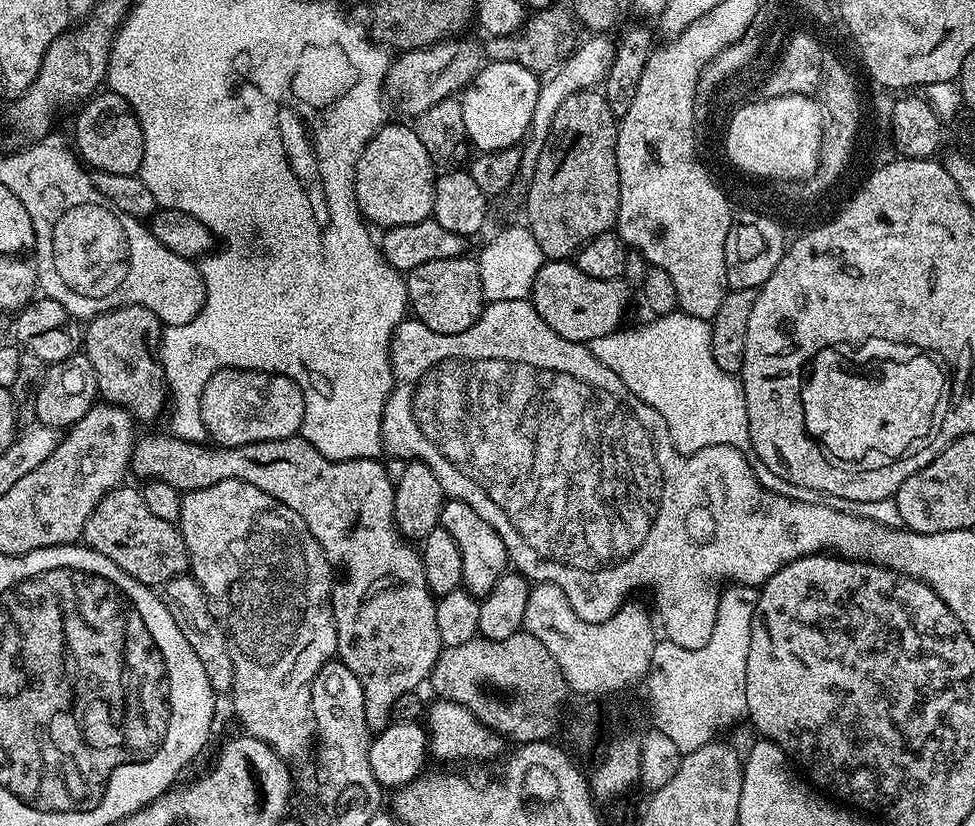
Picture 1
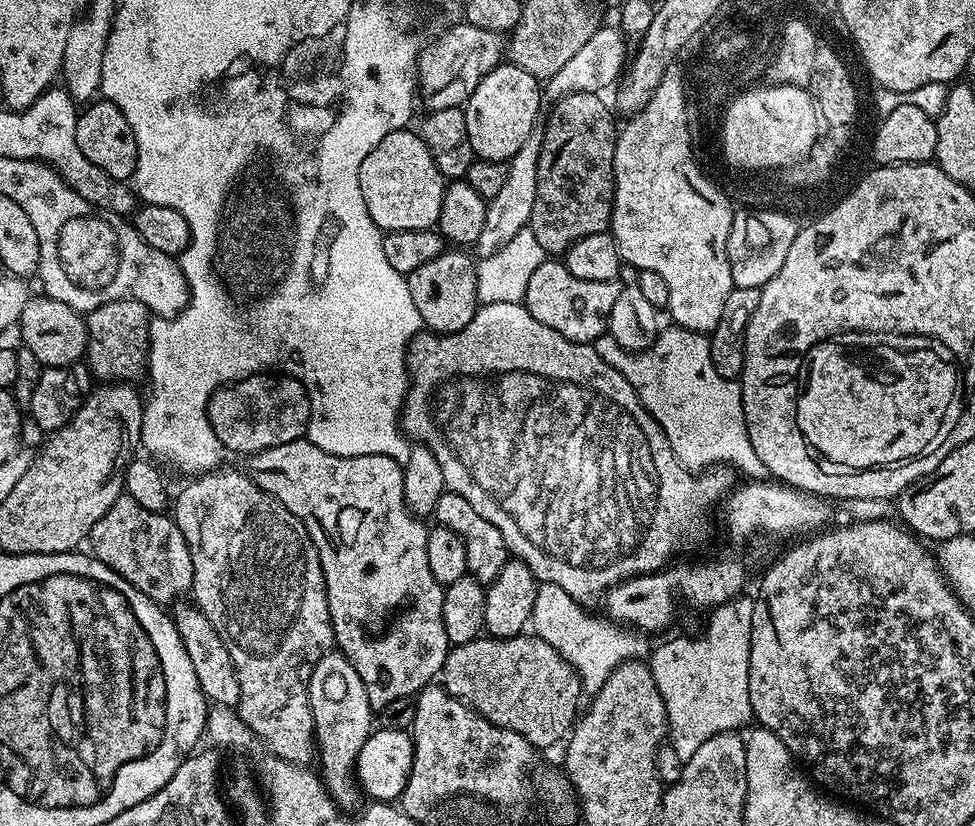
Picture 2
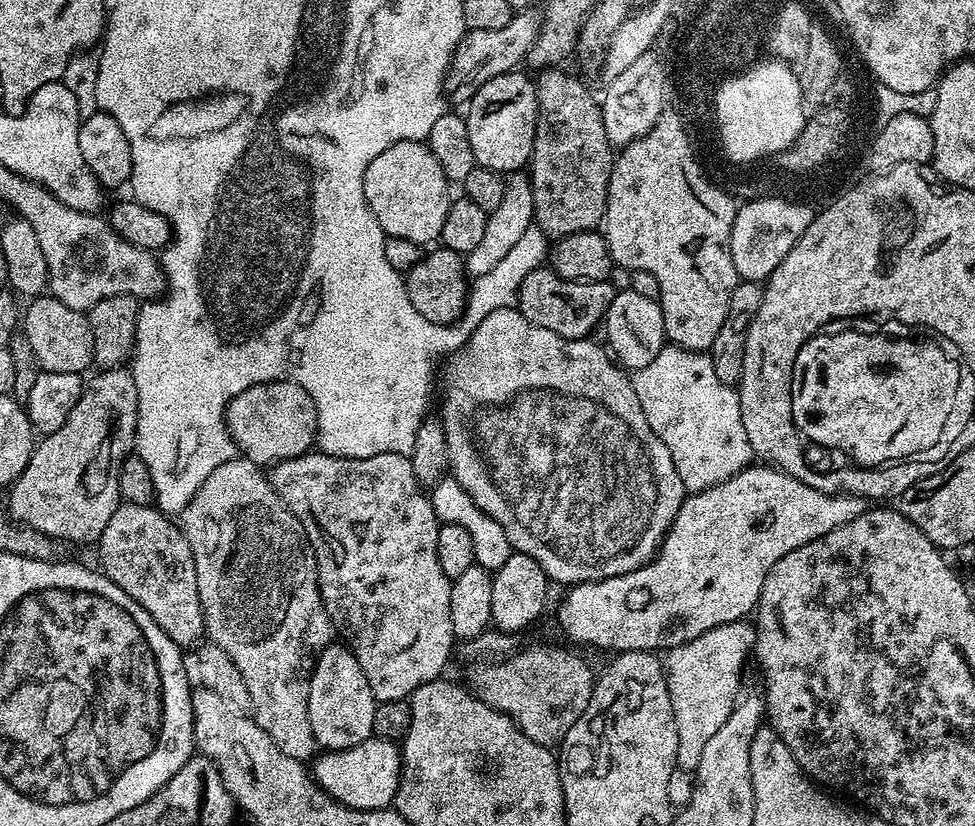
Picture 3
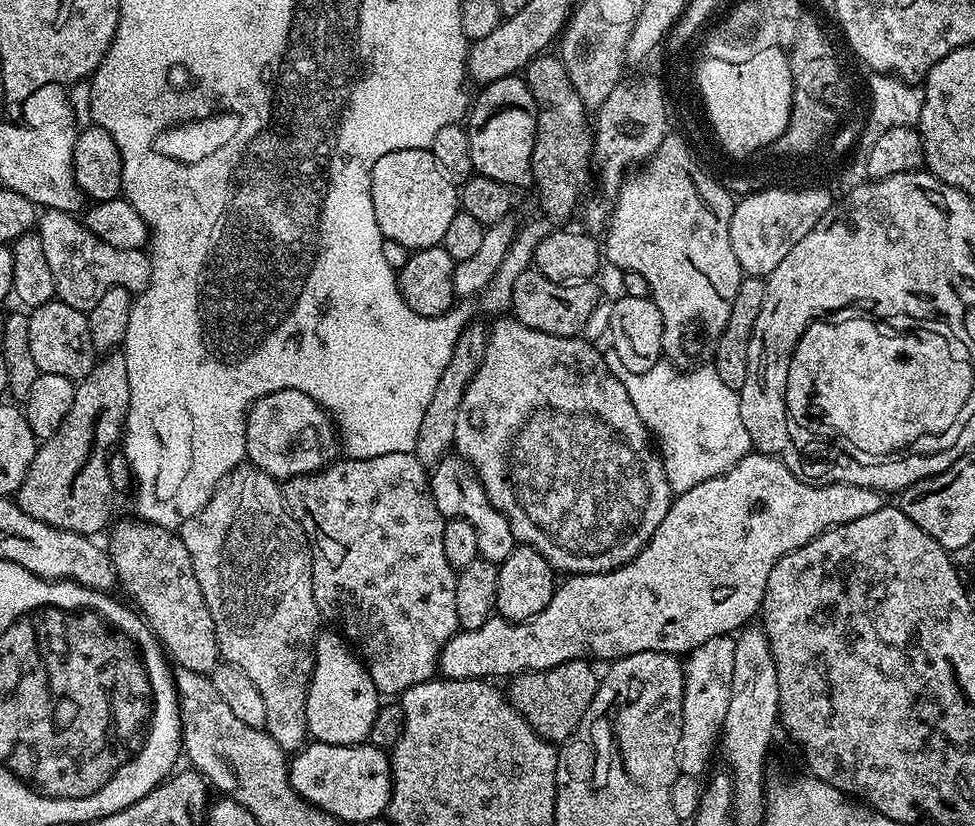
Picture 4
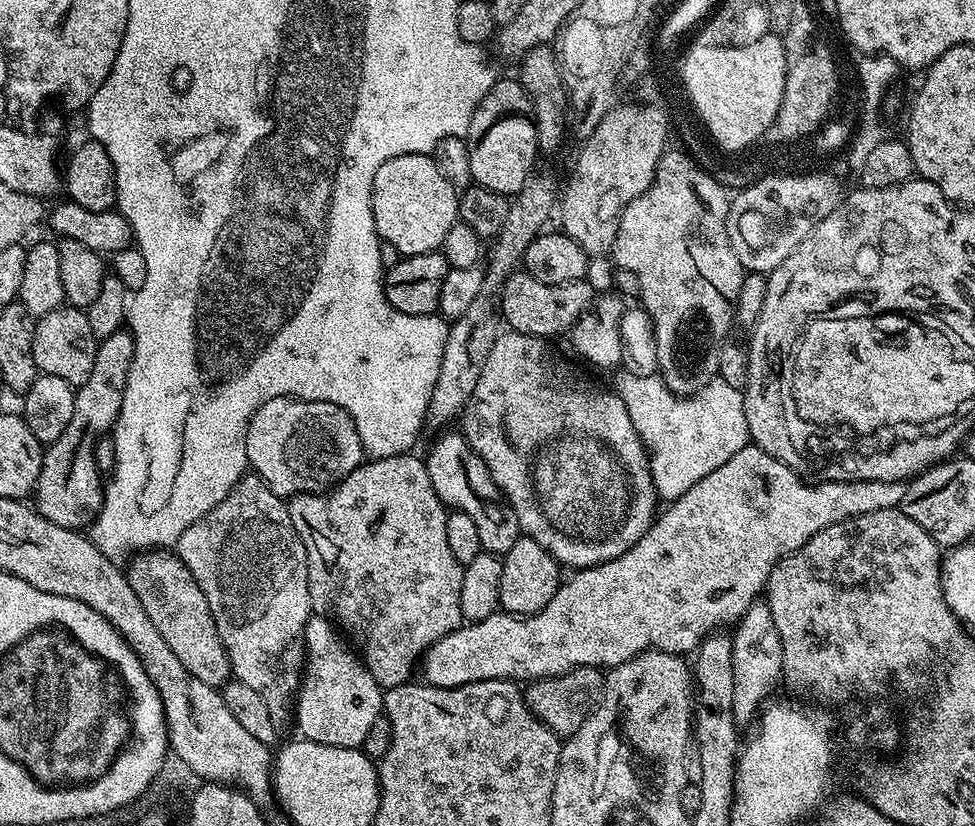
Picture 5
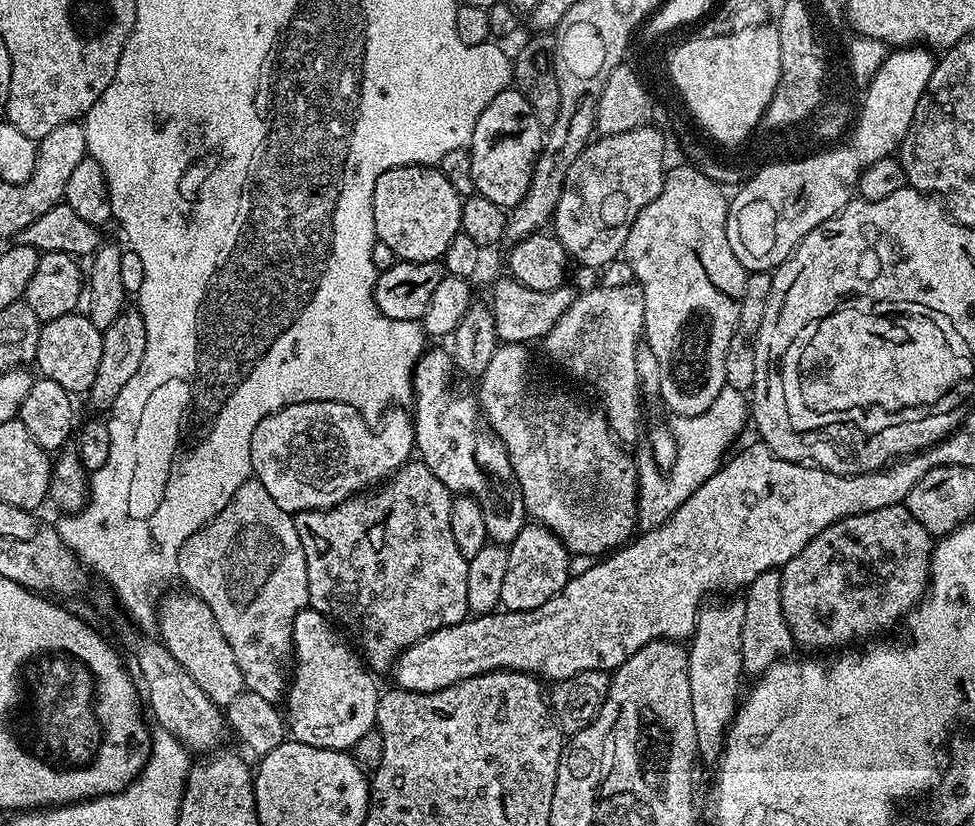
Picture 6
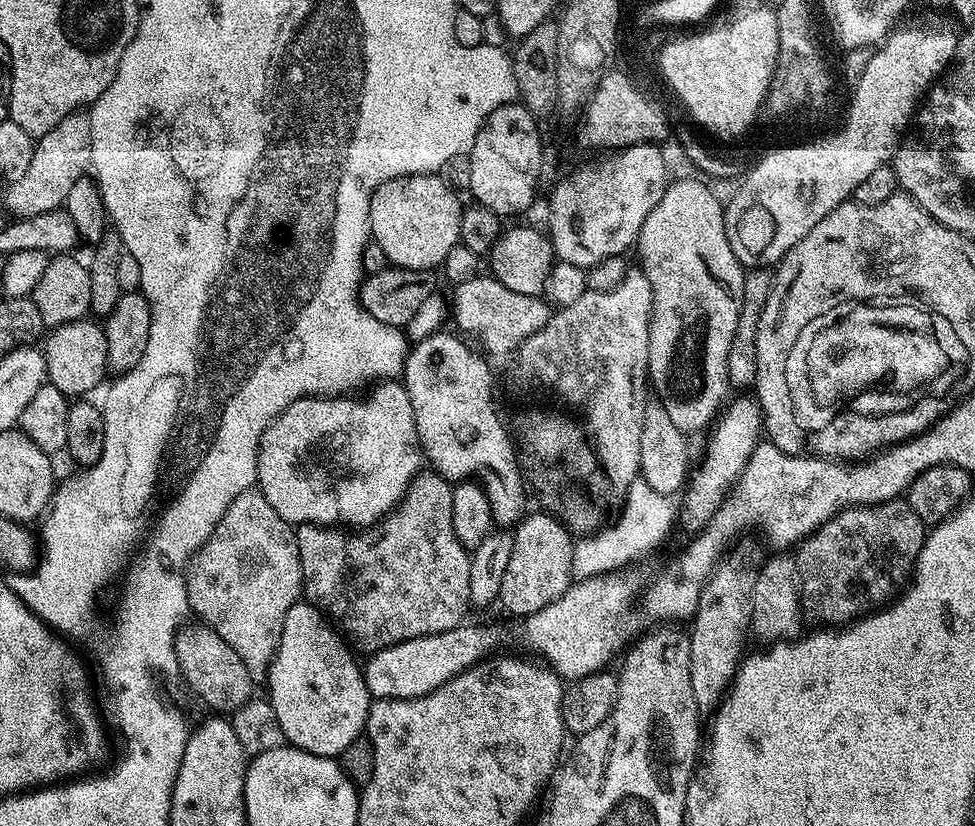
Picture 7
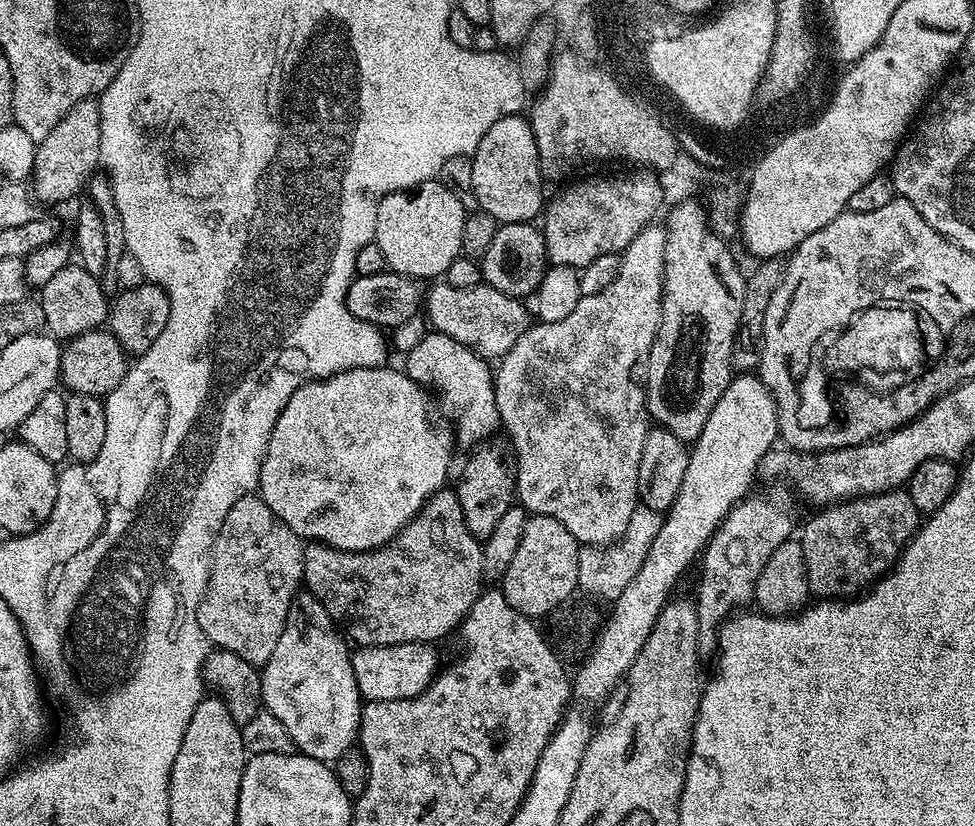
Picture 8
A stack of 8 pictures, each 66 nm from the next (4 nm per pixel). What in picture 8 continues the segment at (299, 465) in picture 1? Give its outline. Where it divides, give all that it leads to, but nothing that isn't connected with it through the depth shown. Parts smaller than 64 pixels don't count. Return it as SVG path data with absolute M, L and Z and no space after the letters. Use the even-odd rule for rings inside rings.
M445 486L425 502L424 508L420 513L390 543L383 544L380 548L374 548L370 552L343 552L337 548L332 548L328 544L309 543L304 550L303 583L306 585L307 591L317 596L322 602L322 606L326 606L332 621L339 622L342 625L347 639L349 641L357 640L355 642L357 645L373 648L374 646L386 646L387 644L426 644L437 642L436 640L450 635L451 632L453 635L459 629L460 624L464 620L464 615L470 610L470 606L474 606L474 602L480 596L484 580L484 571L482 570L483 549L483 543L477 540L474 534L470 534L470 530L466 530L466 522L462 518L462 506L458 506L458 498L455 491L451 487Z

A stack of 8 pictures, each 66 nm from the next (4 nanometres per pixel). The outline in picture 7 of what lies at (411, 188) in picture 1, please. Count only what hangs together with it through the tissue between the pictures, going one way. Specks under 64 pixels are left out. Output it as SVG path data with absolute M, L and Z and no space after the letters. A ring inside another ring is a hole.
M402 174L373 190L370 198L370 233L386 252L389 265L406 270L436 270L446 254L460 243L462 203L457 189L440 174Z

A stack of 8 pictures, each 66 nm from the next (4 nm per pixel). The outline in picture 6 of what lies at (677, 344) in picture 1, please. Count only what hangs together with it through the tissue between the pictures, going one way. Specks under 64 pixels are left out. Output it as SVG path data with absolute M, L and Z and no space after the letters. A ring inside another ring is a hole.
M727 386L702 414L672 416L670 429L677 443L677 458L672 468L663 472L652 462L641 463L638 468L639 527L644 530L656 528L666 518L670 518L670 514L674 514L674 510L678 510L678 506L682 506L682 502L686 502L686 498L690 498L690 494L694 494L694 490L698 490L698 486L710 478L710 474L719 470L729 455L728 447L735 442L736 435L749 420L750 404L745 393Z

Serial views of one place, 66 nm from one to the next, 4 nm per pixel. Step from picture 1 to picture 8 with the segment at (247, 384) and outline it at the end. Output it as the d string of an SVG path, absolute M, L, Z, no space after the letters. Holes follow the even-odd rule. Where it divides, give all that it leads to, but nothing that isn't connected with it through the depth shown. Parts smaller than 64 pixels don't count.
M388 367L355 368L325 376L323 380L309 380L307 384L294 390L294 394L290 394L290 402L286 402L282 414L278 414L278 422L274 422L264 461L260 463L258 495L266 502L266 506L270 506L270 510L274 510L274 514L283 524L290 526L290 530L294 530L294 534L305 541L328 544L343 552L370 552L374 548L380 548L383 544L390 543L420 513L425 502L449 483L448 467L452 464L452 448L454 449L453 429L448 426L440 428L433 401L425 385L414 382L399 367Z

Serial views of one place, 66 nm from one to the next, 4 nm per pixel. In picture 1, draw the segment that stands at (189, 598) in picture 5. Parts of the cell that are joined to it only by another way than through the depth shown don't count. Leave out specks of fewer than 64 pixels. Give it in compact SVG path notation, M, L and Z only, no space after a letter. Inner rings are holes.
M128 487L111 488L102 502L94 506L90 518L86 518L83 543L98 554L110 558L110 562L126 570L126 574L138 582L163 586L175 576L185 575L189 571L188 547L184 535L178 531L175 523L154 516L153 511L146 506L139 487Z

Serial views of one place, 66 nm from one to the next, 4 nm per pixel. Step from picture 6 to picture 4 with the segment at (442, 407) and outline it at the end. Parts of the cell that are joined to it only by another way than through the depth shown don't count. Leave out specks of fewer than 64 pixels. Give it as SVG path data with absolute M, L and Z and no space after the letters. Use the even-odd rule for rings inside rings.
M447 454L442 457L431 469L430 483L434 506L438 506L445 518L461 516L466 522L470 522L470 526L474 526L475 532L478 533L479 559L489 560L499 566L503 560L510 558L518 543L510 530L510 522L506 522L502 513L492 505L482 482L463 456Z

